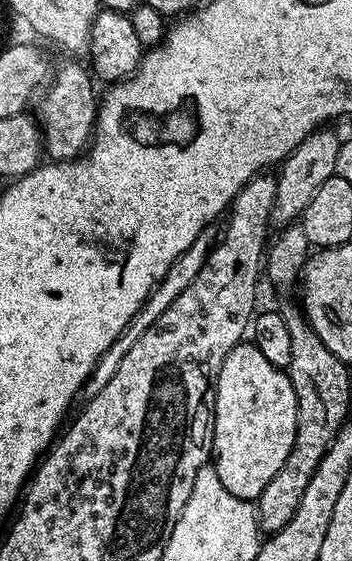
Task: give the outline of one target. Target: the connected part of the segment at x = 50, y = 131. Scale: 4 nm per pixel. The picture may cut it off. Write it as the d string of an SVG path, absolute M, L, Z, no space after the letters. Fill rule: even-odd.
M79 61L71 62L75 63L65 64L56 75L54 72L53 82L46 88L47 96L38 100L37 122L43 133L45 151L55 161L74 161L86 152L95 133L95 119L99 116L97 91L95 95L88 68L84 64L83 68Z

